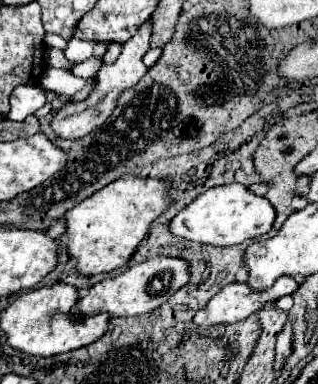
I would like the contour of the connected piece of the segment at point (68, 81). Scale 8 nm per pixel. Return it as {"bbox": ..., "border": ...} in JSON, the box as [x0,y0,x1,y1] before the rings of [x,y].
{"bbox":[40,69,92,101],"border":[[[46,69],[40,77],[40,85],[46,89],[46,91],[52,91],[60,97],[66,97],[68,101],[74,101],[74,97],[88,85],[92,83],[90,79],[80,79],[76,75],[72,75],[70,71],[64,71],[64,69]]]}

